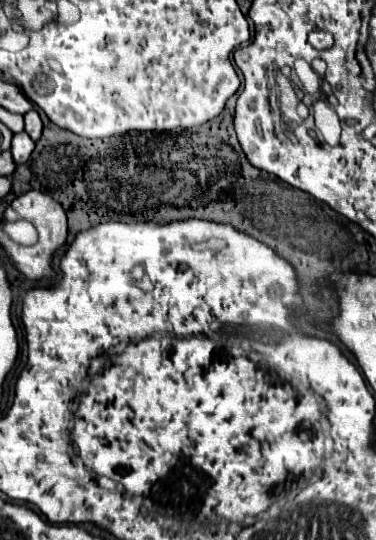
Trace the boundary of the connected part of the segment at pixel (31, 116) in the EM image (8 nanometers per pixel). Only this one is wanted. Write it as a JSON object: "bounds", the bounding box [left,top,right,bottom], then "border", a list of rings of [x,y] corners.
{"bounds":[24,110,42,142],"border":[[[30,110],[24,114],[24,132],[28,132],[28,136],[36,142],[42,134],[42,120],[38,116],[36,110]]]}

